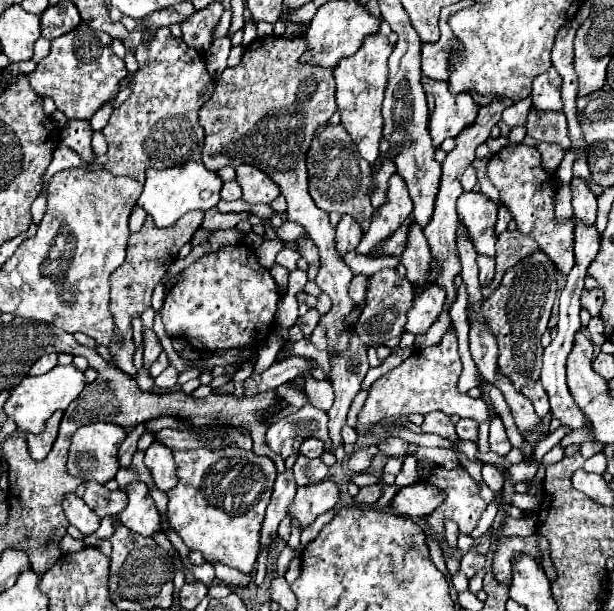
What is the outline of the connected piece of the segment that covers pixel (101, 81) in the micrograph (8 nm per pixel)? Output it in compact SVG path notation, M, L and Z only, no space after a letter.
M82 23L68 35L52 41L50 55L38 63L36 71L30 73L28 79L32 89L42 97L54 99L56 107L68 119L90 121L102 105L118 95L120 81L126 79L126 75L128 71L124 61L112 51L112 37Z

